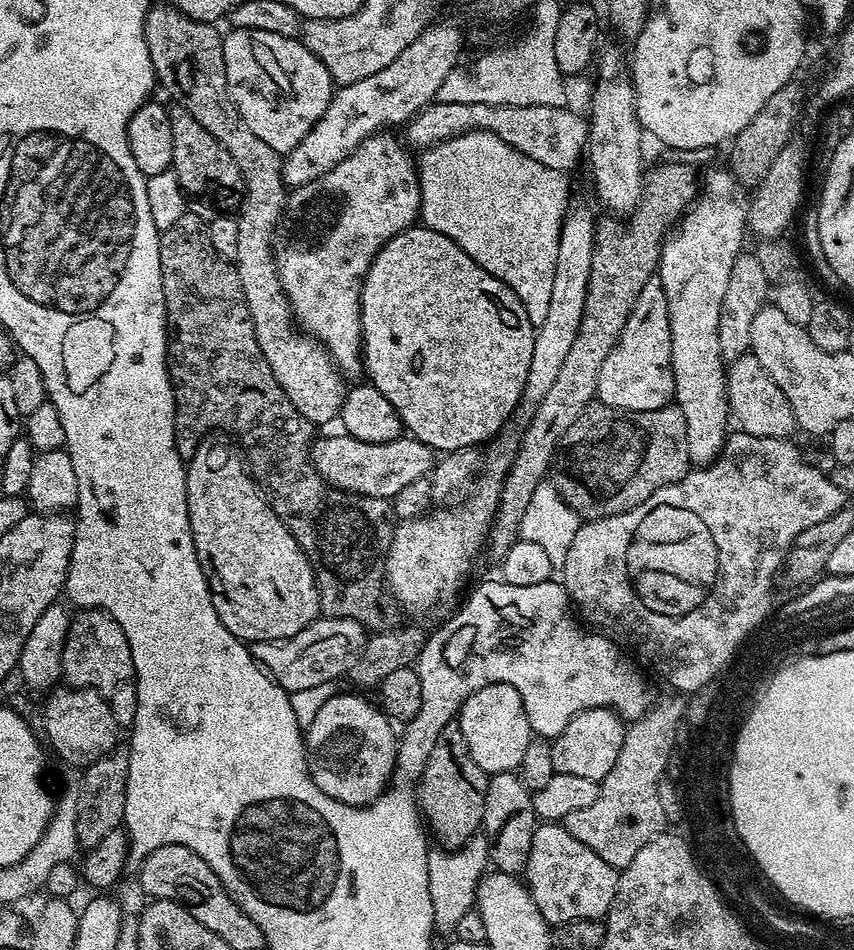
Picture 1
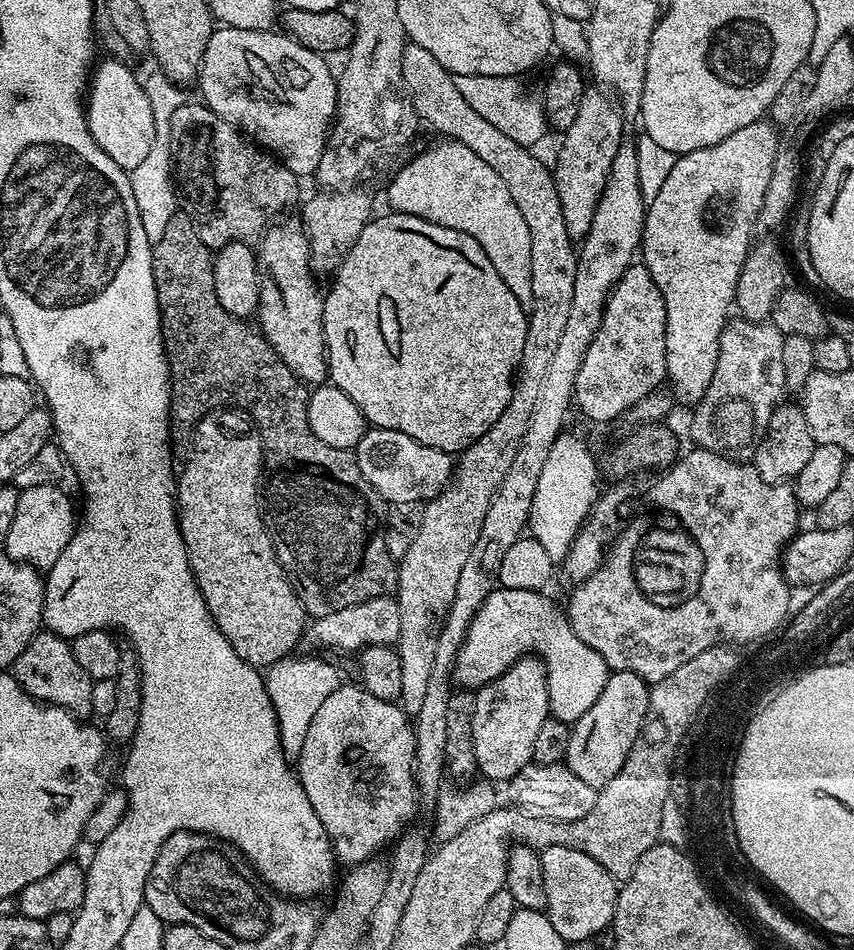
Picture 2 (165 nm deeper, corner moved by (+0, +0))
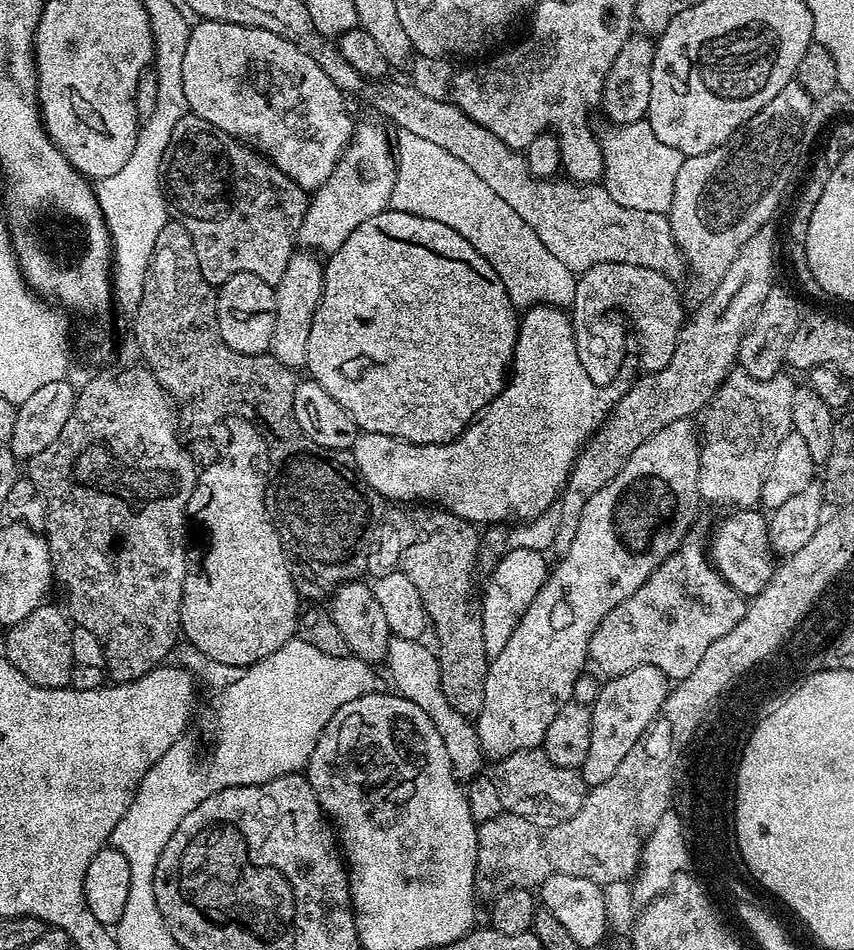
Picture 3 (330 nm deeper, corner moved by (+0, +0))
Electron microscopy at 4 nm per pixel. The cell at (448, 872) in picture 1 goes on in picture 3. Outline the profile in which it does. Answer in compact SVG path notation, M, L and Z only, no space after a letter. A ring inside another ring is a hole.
M392 638L388 641L388 654L386 665L392 675L391 687L399 695L404 696L414 706L426 713L426 718L434 722L434 730L442 737L446 746L446 755L450 757L452 768L461 781L468 782L473 777L479 777L480 767L486 764L486 757L482 746L478 742L476 725L469 717L458 714L454 706L450 706L446 694L442 694L442 674L440 673L440 657L431 647L427 648L420 640L407 640L406 638Z

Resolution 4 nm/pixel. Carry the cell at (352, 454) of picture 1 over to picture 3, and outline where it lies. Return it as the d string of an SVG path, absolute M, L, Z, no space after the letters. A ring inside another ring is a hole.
M535 304L527 309L519 317L516 330L516 345L510 365L510 375L505 383L504 389L492 399L483 410L478 413L475 420L468 425L466 431L445 444L415 444L394 438L390 434L370 434L369 432L360 432L356 441L352 443L351 453L352 461L356 463L356 470L385 501L392 500L428 500L429 505L437 508L445 508L450 514L454 514L463 520L469 520L471 524L477 526L500 526L505 522L503 520L532 520L535 516L540 516L548 507L557 503L558 497L564 491L564 483L568 481L568 475L572 473L572 467L576 464L576 457L580 455L580 449L588 443L593 432L604 422L604 417L608 415L613 403L612 388L608 386L601 387L595 384L586 374L582 362L578 358L576 349L576 332L574 331L573 321L569 313L562 308L554 308L551 304Z

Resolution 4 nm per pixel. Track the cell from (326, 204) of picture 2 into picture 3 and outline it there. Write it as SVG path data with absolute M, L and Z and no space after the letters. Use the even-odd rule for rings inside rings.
M308 250L293 251L286 270L276 283L276 313L274 314L274 338L270 354L282 362L282 366L300 370L307 365L306 342L310 342L310 326L314 322L314 310L322 298L324 264L319 255Z

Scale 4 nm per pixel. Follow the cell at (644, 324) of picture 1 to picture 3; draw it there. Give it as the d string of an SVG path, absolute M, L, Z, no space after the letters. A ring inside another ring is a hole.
M602 262L579 273L574 302L570 308L575 321L587 321L597 314L619 314L636 331L640 364L645 373L662 370L674 354L678 334L684 327L686 311L673 281L646 266L626 266L626 262ZM632 323L632 324L631 324Z

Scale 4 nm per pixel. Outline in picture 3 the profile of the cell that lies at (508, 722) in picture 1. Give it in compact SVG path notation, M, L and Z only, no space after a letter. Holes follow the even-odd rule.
M691 419L670 422L670 426L662 426L658 434L650 434L650 438L630 454L626 466L586 502L570 550L555 561L547 582L534 594L534 602L530 602L518 626L514 626L514 634L510 634L506 646L502 646L502 654L491 657L486 674L486 698L482 710L474 717L478 742L489 761L543 745L550 721L575 697L576 680L589 663L588 647L594 630L598 630L598 622L602 622L614 606L626 602L626 598L680 548L681 542L693 531L692 523L700 508L700 442L697 425Z

